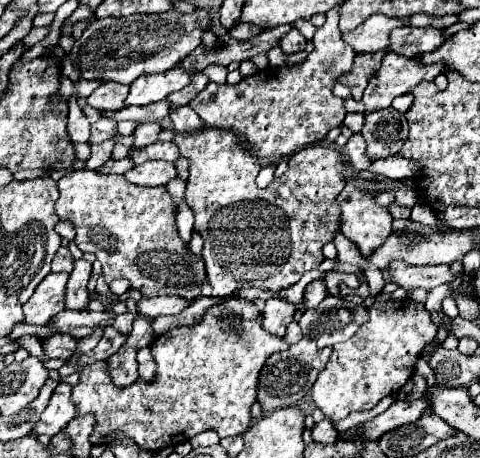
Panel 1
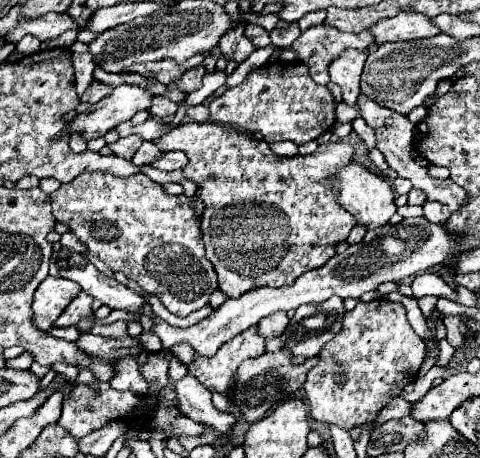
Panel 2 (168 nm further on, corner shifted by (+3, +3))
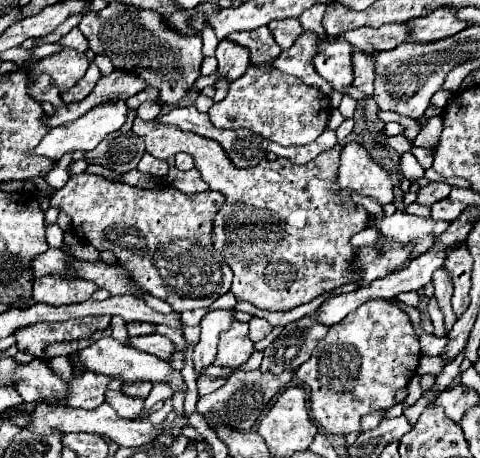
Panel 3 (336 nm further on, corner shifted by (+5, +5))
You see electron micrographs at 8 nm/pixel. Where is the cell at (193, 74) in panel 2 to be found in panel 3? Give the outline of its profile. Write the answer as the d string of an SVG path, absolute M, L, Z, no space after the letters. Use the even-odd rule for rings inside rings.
M110 2L100 12L88 12L78 28L94 54L108 56L116 70L136 74L148 86L154 86L162 104L176 104L200 76L202 38L178 36L174 28L166 28L166 20L154 10L124 10L124 4Z

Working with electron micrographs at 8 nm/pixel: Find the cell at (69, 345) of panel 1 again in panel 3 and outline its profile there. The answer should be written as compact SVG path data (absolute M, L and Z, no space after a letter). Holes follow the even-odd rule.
M160 334L130 338L130 346L132 348L138 348L142 352L150 352L154 356L162 356L162 360L168 360L176 352L172 340L166 338L166 336L160 336Z

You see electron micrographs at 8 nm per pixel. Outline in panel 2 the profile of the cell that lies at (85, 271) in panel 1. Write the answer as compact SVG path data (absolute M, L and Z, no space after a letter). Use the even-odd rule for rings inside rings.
M84 290L66 306L64 314L54 322L54 326L74 326L80 318L92 316L92 298L84 294Z

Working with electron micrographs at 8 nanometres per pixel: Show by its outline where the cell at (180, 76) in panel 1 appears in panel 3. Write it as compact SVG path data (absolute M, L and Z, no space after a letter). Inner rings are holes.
M106 102L106 104L100 104L96 108L92 108L90 112L86 112L84 116L80 116L78 120L74 122L68 122L68 124L60 124L56 128L52 128L44 138L42 142L34 148L34 154L36 156L46 156L54 162L58 162L64 154L68 152L76 152L76 150L82 150L82 152L88 152L92 148L96 148L104 136L116 132L122 128L122 124L126 122L126 114L128 114L128 106L126 102Z

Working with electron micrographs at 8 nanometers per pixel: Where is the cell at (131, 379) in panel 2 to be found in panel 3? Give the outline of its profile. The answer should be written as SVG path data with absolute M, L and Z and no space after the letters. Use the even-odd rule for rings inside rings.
M130 382L130 384L124 384L124 388L122 388L122 392L126 394L126 396L136 396L136 398L146 398L148 394L150 394L150 390L152 390L151 382Z

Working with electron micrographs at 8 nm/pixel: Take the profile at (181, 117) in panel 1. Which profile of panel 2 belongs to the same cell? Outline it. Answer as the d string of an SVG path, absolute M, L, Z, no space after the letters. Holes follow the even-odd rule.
M156 96L152 102L152 108L150 108L150 112L158 118L172 118L176 114L176 110L178 110L178 104L164 96Z

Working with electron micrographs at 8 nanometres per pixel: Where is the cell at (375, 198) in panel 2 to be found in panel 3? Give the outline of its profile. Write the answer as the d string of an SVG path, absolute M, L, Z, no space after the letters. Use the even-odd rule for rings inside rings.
M352 140L342 146L338 184L344 194L360 192L378 198L380 204L392 202L392 180L388 172L378 166L360 142Z

